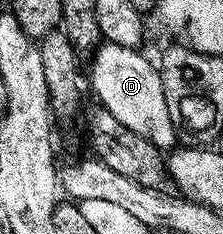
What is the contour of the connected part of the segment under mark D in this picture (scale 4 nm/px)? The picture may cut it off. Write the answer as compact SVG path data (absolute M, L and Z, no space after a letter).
M101 42L91 56L92 91L100 98L99 106L110 109L126 129L138 133L138 137L146 137L146 141L161 149L175 148L178 131L168 115L162 77L157 64L140 53L133 47Z

